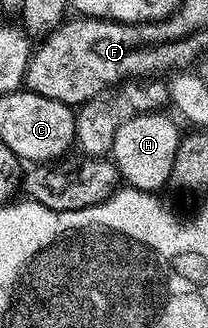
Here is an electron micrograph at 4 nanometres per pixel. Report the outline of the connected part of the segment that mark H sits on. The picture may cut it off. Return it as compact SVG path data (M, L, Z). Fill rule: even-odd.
M163 112L138 113L115 132L109 154L117 174L130 189L154 193L168 185L181 132L167 116Z

